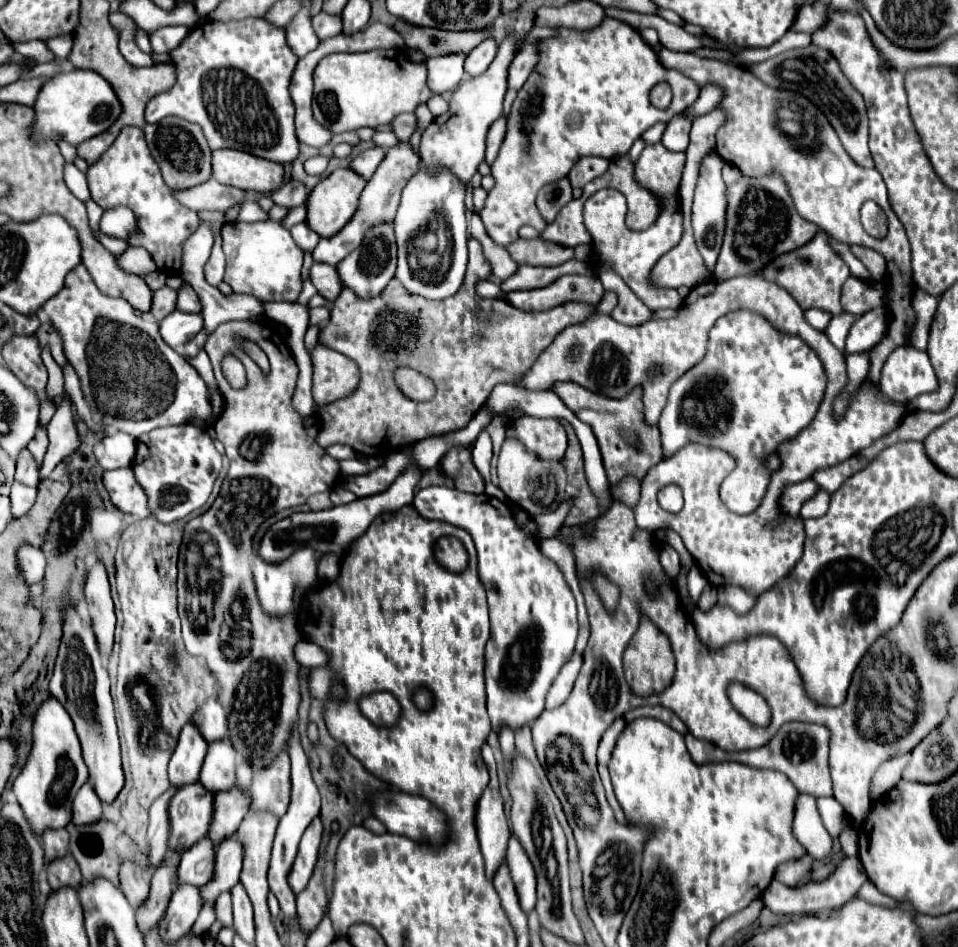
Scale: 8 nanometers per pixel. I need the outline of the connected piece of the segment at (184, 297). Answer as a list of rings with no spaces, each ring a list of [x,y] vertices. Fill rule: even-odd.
[[[184,285],[178,291],[178,309],[180,311],[190,311],[190,313],[200,313],[202,311],[200,299],[198,299],[198,295],[196,295],[196,291],[192,287]]]

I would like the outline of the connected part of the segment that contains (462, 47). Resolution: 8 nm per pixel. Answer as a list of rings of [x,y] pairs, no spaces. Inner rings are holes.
[[[402,19],[396,21],[394,29],[404,37],[408,49],[418,49],[426,57],[446,55],[446,53],[470,53],[476,45],[484,41],[488,31],[466,31],[466,33],[450,33],[428,27],[414,27]]]

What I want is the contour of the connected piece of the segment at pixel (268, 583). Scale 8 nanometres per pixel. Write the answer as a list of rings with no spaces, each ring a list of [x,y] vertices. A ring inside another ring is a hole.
[[[310,547],[294,551],[288,561],[282,561],[280,565],[266,563],[258,557],[252,559],[252,573],[254,573],[254,583],[256,583],[256,593],[260,599],[262,609],[272,616],[282,616],[289,613],[295,613],[293,595],[294,588],[298,583],[317,584],[317,556]]]

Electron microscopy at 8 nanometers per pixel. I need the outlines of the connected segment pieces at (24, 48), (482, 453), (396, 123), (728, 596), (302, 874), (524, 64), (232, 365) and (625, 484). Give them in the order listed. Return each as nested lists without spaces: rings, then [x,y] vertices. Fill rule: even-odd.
[[[30,41],[30,43],[12,43],[12,49],[24,57],[34,57],[38,63],[56,61],[56,57],[48,51],[48,47],[42,41]]]
[[[482,431],[480,437],[476,439],[472,457],[474,457],[474,463],[476,463],[478,471],[482,473],[482,477],[488,479],[490,477],[490,459],[492,459],[492,439],[490,439],[488,431]]]
[[[414,113],[398,115],[398,119],[392,119],[392,121],[390,121],[390,127],[392,127],[394,135],[396,135],[400,141],[408,141],[408,139],[410,139],[410,135],[414,133],[416,117],[414,117]]]
[[[726,585],[718,593],[718,603],[732,607],[738,615],[744,615],[744,613],[748,613],[748,611],[754,609],[754,603],[758,603],[758,597],[750,595],[748,591],[744,591],[740,587]]]
[[[316,817],[314,823],[308,825],[308,829],[302,837],[298,857],[296,857],[294,867],[290,871],[290,887],[296,895],[306,889],[306,885],[312,877],[312,871],[314,871],[314,865],[316,865],[316,859],[318,859],[320,839],[322,839],[322,823],[320,823],[320,817]]]
[[[538,41],[526,43],[526,47],[522,47],[516,55],[516,59],[510,65],[510,77],[508,77],[508,85],[510,89],[520,89],[526,81],[526,77],[530,75],[530,71],[538,65],[540,53],[538,53]]]
[[[226,357],[222,361],[222,371],[224,371],[226,381],[234,389],[244,389],[244,385],[246,385],[246,371],[244,371],[244,365],[236,357]]]
[[[624,477],[618,485],[614,485],[614,499],[622,501],[628,507],[636,507],[640,499],[640,483],[634,477]]]

